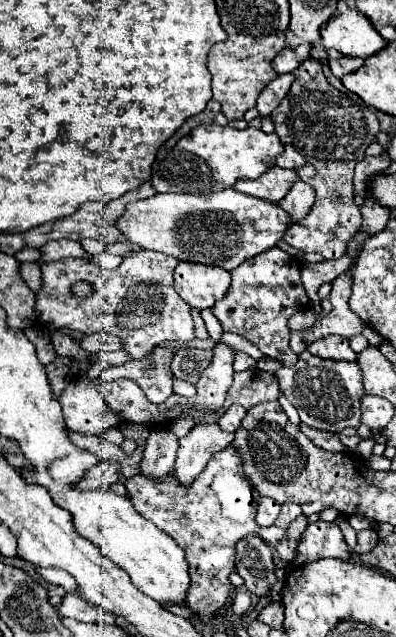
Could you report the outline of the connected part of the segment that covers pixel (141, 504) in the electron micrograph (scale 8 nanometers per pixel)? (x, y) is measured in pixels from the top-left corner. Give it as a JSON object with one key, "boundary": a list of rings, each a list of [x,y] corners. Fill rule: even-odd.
{"boundary":[[[231,446],[217,454],[217,458],[209,460],[209,466],[195,478],[189,490],[181,490],[181,486],[173,482],[173,474],[169,474],[165,482],[133,476],[125,480],[125,488],[137,512],[169,534],[185,550],[191,576],[189,598],[185,604],[203,620],[211,618],[229,598],[231,584],[227,576],[235,570],[235,542],[245,534],[257,534],[266,542],[275,544],[287,534],[286,530],[275,525],[260,527],[255,522],[257,492],[243,476],[239,454],[231,450]]]}

